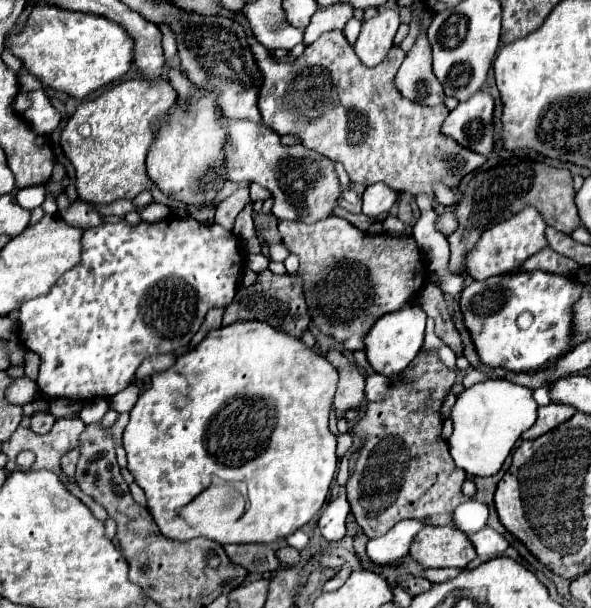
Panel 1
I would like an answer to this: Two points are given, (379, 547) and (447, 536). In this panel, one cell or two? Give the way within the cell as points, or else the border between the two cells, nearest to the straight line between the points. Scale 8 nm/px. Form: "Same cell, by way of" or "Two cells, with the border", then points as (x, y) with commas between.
Two cells, with the border (409, 555), (410, 546), (412, 545), (414, 538), (417, 537), (417, 535), (421, 533), (421, 531), (425, 529), (425, 527), (428, 524)

